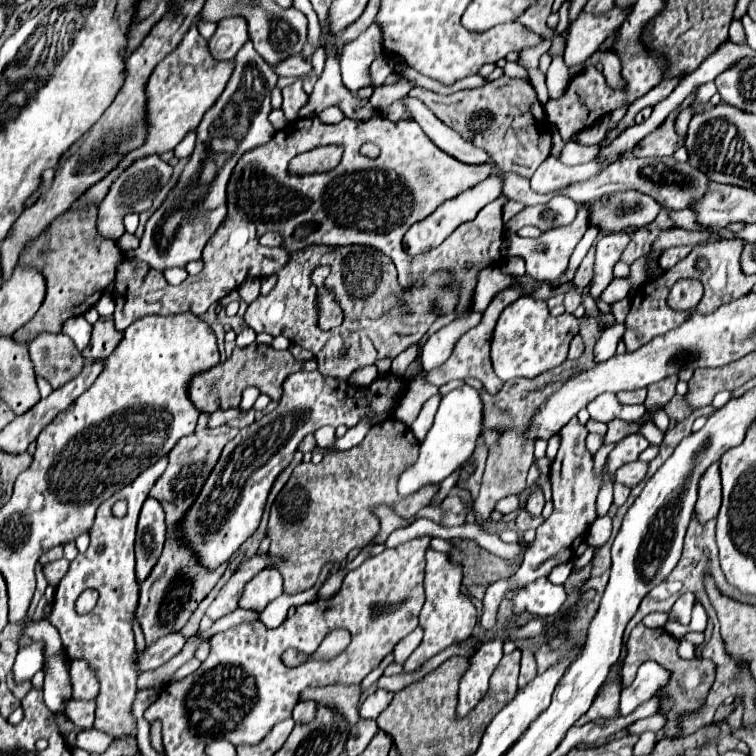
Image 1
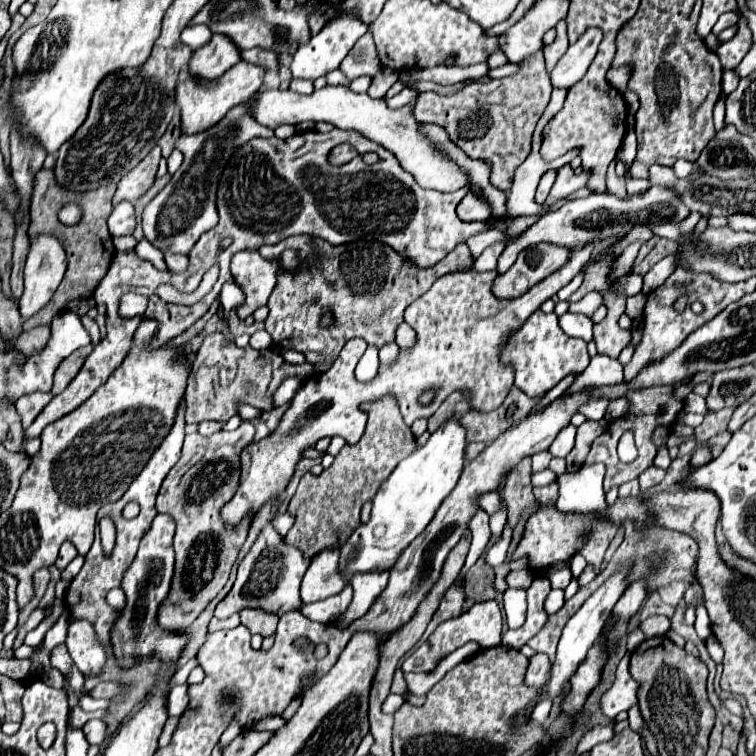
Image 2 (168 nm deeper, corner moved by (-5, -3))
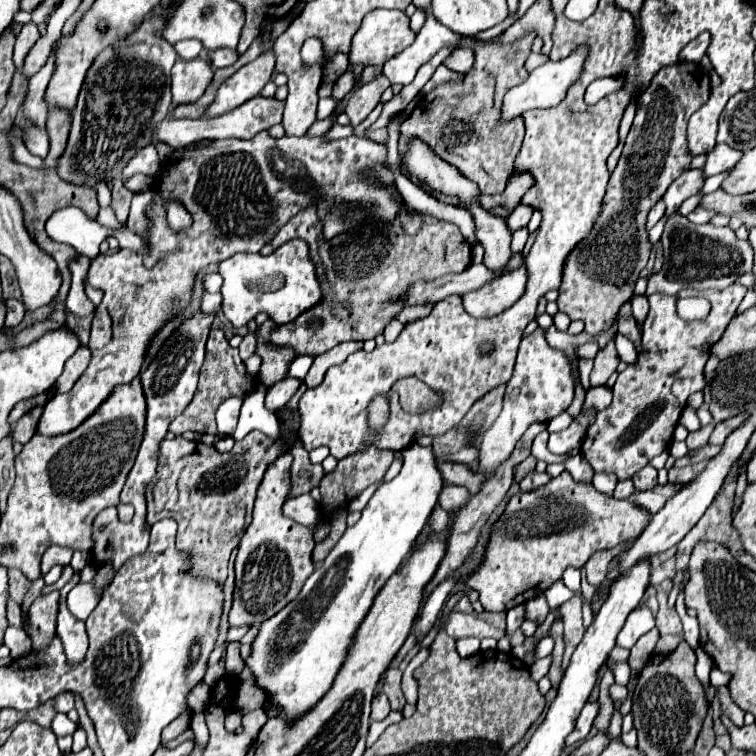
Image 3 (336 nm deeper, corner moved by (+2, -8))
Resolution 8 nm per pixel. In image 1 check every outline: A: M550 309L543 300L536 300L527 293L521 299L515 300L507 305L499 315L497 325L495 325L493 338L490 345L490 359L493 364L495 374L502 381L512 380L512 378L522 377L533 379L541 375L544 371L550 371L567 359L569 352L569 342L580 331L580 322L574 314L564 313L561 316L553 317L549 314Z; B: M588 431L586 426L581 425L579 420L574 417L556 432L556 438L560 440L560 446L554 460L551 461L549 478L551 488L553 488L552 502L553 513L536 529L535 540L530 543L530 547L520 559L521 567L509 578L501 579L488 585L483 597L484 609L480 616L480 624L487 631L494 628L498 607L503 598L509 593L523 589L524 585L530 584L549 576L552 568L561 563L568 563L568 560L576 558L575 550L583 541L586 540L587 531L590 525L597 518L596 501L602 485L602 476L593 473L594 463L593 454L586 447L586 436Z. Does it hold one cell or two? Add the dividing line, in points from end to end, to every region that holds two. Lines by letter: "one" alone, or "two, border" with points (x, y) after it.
A: one
B: one

